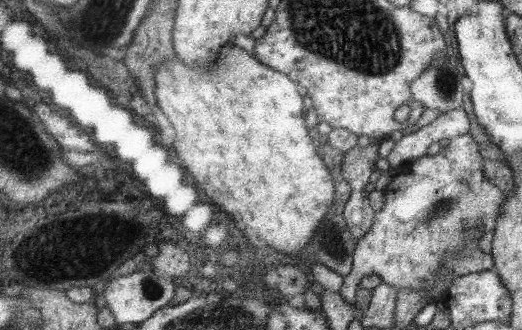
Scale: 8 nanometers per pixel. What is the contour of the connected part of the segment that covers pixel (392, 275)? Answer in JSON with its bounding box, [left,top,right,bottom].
[339,132,504,304]

